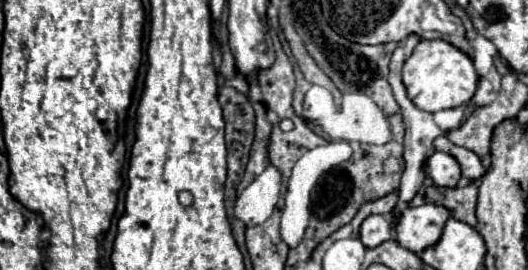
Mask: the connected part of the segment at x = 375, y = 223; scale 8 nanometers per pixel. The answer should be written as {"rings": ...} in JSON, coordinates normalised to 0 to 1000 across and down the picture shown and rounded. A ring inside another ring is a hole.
{"rings":[[[701,796],[682,841],[682,893],[693,915],[716,915],[720,900],[742,885],[742,841],[727,796]]]}

